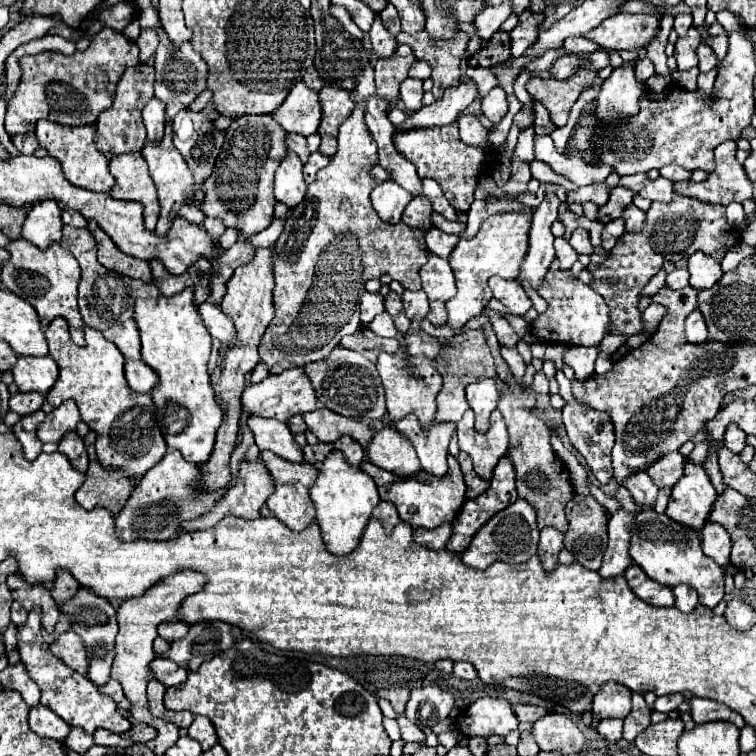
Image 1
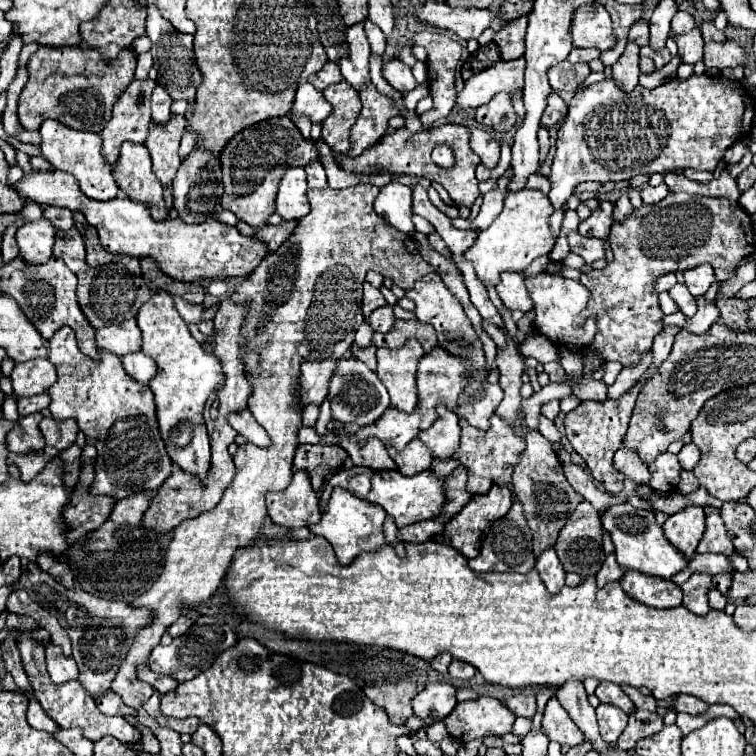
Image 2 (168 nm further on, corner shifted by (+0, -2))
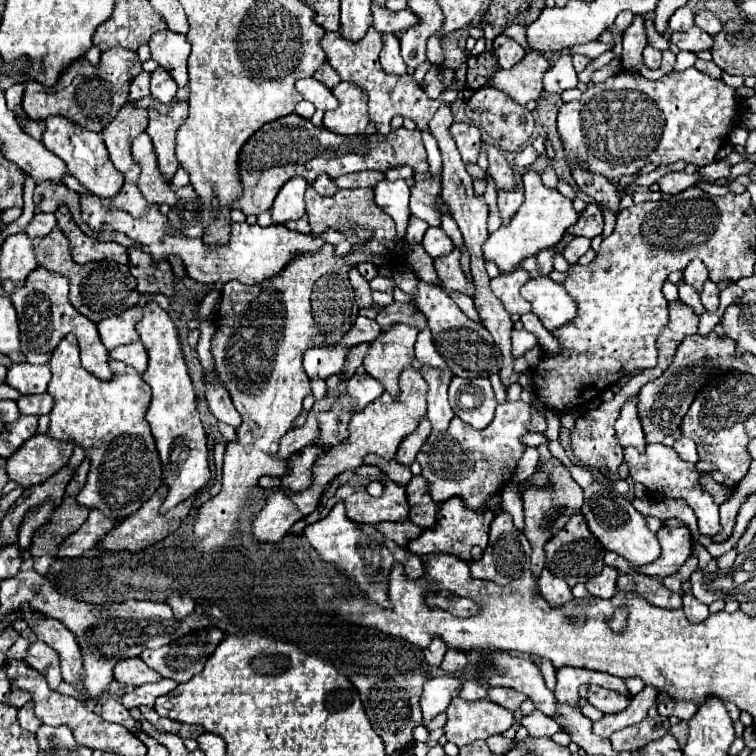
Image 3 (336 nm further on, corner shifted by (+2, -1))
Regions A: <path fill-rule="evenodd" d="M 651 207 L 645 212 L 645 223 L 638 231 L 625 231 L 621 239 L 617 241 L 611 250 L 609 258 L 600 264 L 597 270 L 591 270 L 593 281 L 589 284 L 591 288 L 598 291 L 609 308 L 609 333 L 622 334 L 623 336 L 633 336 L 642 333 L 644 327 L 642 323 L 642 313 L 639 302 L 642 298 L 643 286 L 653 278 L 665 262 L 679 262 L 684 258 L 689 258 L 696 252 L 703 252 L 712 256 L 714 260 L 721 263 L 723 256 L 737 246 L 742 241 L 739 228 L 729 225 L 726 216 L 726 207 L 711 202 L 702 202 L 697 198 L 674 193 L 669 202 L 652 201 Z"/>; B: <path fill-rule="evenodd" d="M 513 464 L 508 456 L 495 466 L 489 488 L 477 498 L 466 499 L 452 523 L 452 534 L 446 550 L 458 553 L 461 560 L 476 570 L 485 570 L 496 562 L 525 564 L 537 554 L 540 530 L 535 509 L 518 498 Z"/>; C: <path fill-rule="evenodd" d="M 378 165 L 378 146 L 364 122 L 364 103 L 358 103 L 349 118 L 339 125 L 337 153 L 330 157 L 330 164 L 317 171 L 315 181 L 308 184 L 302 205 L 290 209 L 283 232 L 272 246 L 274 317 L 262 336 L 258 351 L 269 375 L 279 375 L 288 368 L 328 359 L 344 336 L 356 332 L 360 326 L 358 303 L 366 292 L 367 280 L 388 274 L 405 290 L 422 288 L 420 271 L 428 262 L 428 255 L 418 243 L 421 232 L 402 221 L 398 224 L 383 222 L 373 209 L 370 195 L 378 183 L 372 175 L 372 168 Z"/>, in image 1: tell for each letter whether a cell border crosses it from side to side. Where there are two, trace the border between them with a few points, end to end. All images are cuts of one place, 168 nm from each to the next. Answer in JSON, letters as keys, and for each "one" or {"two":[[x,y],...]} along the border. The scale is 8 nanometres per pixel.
{"A":"one","B":{"two":[[518,499],[497,511],[474,534],[469,546],[460,555]]},"C":"one"}

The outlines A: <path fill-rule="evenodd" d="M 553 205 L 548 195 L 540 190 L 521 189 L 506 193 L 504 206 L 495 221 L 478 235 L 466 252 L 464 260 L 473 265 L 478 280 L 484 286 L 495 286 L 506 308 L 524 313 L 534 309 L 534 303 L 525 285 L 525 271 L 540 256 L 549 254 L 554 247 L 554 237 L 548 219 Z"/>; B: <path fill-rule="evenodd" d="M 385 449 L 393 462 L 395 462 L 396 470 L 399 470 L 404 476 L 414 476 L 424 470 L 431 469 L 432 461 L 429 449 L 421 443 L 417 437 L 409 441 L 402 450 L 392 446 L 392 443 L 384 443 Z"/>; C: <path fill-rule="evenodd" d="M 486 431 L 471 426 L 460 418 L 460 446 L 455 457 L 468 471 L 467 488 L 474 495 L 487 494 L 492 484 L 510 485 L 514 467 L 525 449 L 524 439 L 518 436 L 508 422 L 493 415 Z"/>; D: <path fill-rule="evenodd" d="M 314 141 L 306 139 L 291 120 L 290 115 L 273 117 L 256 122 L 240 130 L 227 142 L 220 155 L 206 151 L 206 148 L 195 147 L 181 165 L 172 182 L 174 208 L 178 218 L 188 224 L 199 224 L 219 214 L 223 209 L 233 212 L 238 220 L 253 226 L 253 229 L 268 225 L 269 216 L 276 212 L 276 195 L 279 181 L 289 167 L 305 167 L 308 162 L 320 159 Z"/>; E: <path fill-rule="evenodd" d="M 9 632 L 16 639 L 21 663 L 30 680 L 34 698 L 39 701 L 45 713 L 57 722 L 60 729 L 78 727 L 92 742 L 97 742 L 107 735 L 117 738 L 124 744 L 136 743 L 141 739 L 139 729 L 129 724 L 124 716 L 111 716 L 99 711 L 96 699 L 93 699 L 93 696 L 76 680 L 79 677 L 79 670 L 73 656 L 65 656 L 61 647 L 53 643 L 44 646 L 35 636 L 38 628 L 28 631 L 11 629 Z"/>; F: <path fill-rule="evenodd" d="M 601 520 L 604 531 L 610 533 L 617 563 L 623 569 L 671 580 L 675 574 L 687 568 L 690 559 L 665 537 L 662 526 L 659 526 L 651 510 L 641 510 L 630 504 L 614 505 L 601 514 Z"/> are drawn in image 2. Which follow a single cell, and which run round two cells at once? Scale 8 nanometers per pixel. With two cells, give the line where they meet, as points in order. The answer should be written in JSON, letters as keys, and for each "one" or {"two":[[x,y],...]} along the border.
{"A":{"two":[[524,273],[504,271],[499,276],[499,281],[495,286]]},"B":"one","C":"one","D":{"two":[[220,155],[220,186],[222,189],[220,205],[223,208]]},"E":{"two":[[46,645],[45,668],[49,677],[57,684],[72,679],[75,680]]},"F":"one"}

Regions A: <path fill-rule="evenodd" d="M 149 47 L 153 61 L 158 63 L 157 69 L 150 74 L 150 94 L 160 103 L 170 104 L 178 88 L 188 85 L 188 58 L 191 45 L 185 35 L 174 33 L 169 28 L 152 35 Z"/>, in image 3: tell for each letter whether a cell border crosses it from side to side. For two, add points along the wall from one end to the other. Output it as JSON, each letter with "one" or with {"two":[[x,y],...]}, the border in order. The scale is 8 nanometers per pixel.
{"A":{"two":[[158,66],[162,66],[170,74],[178,87]]}}

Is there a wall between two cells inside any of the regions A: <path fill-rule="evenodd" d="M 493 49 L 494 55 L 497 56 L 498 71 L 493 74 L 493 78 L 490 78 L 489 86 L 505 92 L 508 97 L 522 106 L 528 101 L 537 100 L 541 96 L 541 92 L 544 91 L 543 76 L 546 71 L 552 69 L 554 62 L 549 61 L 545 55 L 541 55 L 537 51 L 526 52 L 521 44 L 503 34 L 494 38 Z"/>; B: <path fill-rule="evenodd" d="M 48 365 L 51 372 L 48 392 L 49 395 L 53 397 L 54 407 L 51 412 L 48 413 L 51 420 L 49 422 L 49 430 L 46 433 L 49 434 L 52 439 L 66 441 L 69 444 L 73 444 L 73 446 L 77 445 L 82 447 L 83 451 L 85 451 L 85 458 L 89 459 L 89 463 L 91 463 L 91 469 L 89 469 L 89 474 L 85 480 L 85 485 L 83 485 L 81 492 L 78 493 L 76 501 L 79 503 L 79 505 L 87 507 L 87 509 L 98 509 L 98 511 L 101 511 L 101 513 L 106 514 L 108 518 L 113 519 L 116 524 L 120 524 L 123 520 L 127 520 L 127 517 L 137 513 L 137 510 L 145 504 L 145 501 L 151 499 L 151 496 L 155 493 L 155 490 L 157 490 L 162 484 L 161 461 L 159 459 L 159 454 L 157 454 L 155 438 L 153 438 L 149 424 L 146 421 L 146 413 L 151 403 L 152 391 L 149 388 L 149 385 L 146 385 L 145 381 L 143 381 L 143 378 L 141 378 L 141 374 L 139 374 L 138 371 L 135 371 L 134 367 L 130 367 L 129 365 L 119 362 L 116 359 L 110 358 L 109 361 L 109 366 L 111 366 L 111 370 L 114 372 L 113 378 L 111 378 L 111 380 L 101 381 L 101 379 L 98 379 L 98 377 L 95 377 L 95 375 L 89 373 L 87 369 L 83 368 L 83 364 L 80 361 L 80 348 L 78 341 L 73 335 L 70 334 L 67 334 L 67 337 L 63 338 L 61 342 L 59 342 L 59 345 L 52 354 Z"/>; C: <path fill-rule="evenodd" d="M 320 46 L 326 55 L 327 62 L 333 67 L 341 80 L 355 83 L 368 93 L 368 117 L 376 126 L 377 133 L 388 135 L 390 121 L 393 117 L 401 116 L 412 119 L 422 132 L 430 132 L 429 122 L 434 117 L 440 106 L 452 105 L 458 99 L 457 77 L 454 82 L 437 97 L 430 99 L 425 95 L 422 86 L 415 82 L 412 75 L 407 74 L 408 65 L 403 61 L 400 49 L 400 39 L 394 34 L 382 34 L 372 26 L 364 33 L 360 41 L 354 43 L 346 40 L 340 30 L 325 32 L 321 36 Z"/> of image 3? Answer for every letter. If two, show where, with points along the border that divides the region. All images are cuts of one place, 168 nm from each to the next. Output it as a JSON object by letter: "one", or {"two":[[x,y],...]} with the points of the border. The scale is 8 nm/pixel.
{"A":{"two":[[526,52],[516,64],[509,68],[498,68]]},"B":"one","C":{"two":[[382,34],[379,63],[386,72],[395,75],[406,74]]}}

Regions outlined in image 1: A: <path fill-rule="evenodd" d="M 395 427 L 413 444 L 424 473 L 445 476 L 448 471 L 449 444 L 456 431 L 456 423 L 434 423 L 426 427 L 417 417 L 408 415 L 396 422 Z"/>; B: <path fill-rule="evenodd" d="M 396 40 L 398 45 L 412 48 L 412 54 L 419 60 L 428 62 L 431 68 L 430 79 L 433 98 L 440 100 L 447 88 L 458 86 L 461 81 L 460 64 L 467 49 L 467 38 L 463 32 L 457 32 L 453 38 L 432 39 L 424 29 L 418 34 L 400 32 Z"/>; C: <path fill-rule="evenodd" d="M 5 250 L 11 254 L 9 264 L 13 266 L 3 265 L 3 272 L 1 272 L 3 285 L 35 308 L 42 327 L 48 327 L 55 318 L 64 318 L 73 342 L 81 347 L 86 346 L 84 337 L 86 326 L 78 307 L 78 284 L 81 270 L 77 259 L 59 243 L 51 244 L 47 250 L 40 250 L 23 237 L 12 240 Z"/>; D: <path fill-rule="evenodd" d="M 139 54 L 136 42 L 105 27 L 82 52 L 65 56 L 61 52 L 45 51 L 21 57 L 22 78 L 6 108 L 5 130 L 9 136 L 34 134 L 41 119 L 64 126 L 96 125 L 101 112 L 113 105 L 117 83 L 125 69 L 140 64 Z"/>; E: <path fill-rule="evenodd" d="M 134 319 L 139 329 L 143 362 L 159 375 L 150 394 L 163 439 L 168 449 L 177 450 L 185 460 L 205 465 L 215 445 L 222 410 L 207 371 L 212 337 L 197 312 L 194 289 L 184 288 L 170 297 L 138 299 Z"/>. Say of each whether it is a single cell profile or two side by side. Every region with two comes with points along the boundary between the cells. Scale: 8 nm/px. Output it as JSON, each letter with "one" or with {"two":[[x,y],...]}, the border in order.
{"A":"one","B":"one","C":"one","D":"one","E":"one"}

